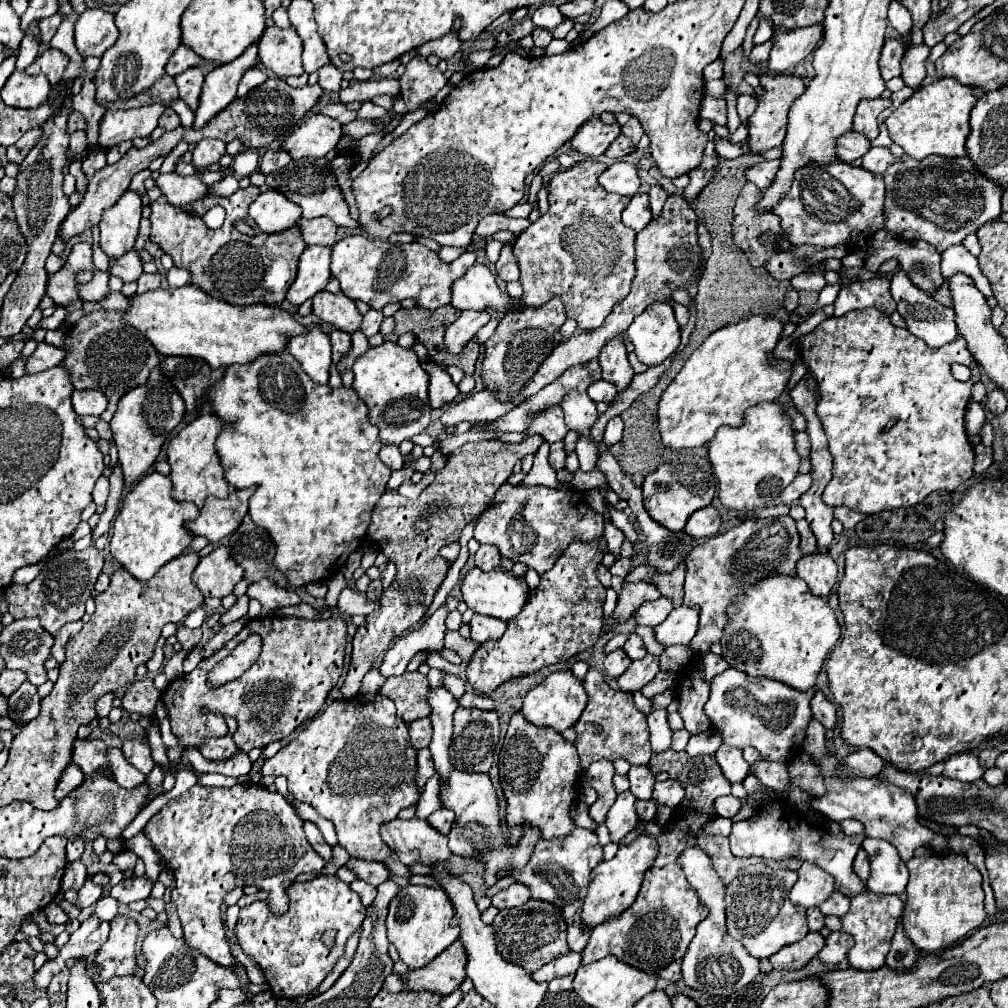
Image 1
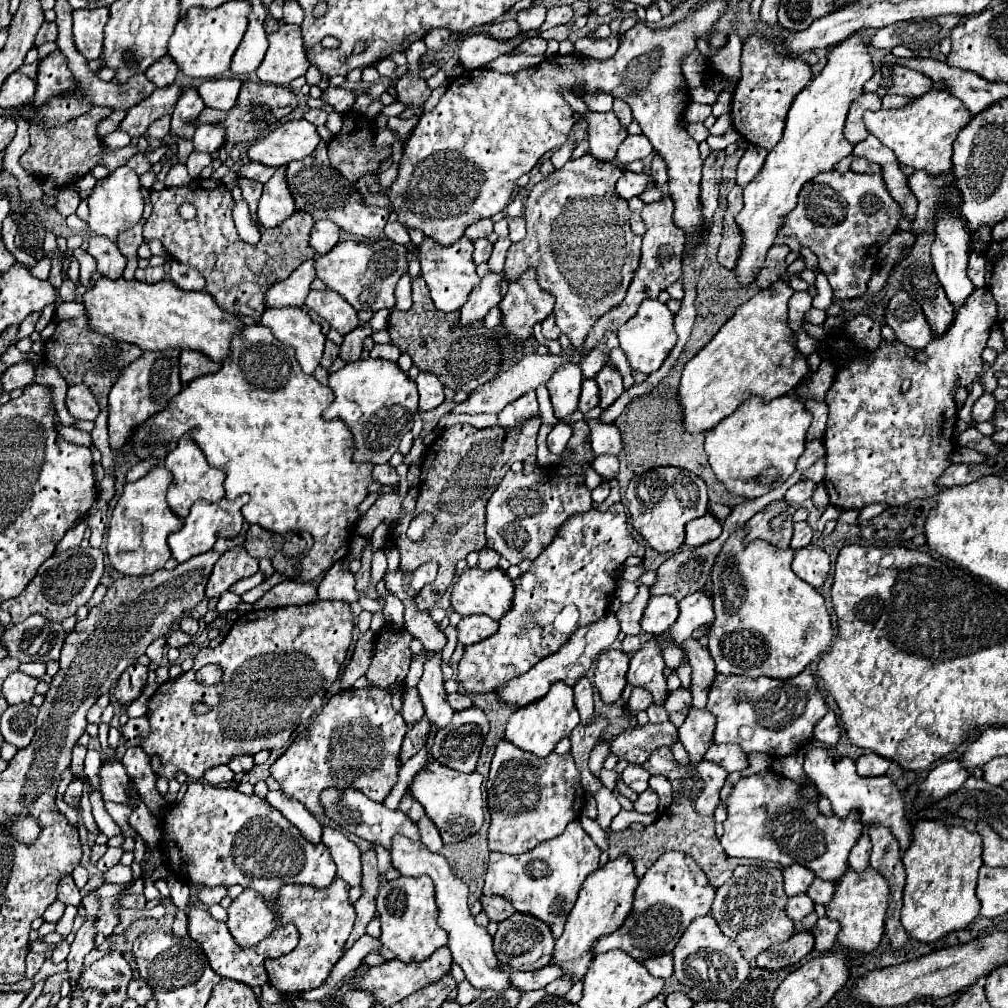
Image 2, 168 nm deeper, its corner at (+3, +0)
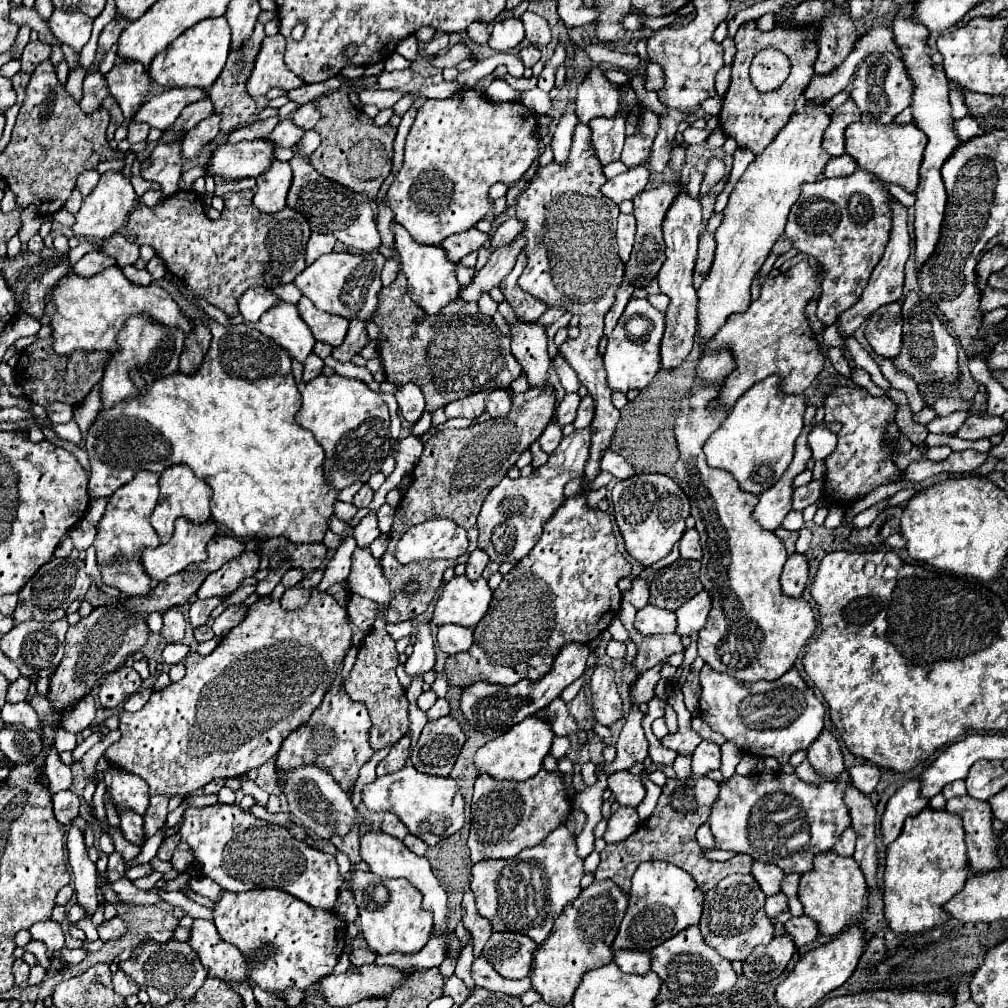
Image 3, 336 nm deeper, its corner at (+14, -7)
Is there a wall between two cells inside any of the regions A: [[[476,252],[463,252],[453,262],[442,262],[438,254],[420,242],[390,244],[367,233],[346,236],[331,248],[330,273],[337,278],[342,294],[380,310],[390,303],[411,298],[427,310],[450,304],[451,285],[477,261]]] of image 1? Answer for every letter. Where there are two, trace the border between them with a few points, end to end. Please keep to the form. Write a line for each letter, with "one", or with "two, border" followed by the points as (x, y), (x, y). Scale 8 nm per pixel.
A: one

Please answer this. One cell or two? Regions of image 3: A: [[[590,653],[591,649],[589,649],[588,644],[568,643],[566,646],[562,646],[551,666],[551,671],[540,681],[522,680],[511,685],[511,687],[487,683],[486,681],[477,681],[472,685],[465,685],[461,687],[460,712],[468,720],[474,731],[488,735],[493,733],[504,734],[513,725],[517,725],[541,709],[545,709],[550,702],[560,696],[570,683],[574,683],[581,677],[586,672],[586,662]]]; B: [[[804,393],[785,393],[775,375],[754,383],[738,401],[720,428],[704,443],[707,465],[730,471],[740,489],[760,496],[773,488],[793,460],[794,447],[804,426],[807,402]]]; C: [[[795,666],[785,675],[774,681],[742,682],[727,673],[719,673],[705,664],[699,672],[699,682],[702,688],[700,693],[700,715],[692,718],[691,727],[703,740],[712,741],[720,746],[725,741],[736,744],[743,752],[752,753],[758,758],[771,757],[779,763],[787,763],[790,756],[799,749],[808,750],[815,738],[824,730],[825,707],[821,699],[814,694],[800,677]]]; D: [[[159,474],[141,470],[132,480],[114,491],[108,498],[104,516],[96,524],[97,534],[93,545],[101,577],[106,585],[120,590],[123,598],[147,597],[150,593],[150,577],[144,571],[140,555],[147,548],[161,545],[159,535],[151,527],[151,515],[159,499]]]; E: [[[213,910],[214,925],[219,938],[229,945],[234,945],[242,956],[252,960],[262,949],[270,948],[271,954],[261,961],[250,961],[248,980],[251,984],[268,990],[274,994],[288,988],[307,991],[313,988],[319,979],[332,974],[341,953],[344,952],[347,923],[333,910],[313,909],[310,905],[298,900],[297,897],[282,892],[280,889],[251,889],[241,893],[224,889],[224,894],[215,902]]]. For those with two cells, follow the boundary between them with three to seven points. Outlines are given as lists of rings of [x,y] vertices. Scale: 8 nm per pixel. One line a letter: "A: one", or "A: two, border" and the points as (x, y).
A: one
B: one
C: two, border (699, 715), (713, 729), (727, 740)
D: one
E: one

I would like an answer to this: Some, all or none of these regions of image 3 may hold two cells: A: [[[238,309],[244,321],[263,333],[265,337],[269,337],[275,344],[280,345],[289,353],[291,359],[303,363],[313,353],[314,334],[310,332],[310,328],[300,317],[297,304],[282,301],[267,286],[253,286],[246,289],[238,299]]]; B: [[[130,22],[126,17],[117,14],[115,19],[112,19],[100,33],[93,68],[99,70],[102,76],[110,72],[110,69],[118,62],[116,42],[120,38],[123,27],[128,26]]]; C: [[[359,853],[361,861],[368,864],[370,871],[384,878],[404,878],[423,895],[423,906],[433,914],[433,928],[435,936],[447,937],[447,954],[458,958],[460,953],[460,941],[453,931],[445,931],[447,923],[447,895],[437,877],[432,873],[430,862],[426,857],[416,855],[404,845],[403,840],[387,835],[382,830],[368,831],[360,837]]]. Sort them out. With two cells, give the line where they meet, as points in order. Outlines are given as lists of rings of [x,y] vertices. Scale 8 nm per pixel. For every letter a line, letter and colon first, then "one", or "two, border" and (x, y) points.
A: two, border (280, 299), (265, 311), (251, 325)
B: two, border (115, 47), (111, 47), (101, 57), (97, 66), (98, 69)
C: one

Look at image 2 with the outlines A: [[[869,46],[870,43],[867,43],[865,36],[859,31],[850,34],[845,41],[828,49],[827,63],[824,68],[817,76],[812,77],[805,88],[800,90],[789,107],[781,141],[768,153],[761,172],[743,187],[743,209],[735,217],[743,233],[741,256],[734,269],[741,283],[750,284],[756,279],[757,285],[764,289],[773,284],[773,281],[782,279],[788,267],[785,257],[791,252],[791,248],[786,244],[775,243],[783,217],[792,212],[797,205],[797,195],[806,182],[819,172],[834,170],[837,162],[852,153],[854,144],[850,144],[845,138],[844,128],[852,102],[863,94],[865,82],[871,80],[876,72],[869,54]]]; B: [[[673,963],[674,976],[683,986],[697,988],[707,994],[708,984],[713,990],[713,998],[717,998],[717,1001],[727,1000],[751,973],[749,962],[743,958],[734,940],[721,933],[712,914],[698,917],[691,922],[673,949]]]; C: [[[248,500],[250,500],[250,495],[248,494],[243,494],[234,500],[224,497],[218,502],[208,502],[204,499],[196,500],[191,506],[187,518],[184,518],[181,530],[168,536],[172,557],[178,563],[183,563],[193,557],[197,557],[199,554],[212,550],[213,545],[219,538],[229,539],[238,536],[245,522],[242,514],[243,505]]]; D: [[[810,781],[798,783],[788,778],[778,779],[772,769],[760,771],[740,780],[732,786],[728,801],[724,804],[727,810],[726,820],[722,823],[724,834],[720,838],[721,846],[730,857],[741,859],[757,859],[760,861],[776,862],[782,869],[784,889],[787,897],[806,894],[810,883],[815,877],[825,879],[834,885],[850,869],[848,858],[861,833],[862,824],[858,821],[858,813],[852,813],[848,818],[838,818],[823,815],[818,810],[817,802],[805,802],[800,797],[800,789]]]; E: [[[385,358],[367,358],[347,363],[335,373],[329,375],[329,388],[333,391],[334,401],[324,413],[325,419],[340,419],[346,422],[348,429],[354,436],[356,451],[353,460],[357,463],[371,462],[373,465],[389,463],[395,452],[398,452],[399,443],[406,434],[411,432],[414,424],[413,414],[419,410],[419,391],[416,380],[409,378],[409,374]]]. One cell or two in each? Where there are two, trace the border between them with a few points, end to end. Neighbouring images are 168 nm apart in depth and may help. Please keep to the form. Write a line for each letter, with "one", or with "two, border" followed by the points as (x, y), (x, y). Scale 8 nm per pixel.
A: two, border (774, 242), (766, 251), (762, 263), (756, 272), (756, 278)
B: one
C: one
D: two, border (783, 868), (792, 863), (800, 863), (808, 867), (815, 876)
E: one

